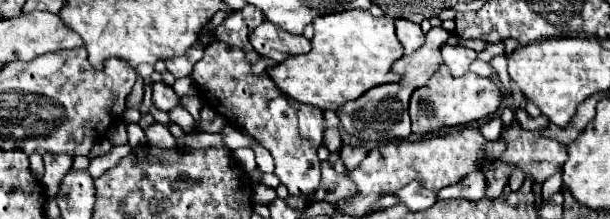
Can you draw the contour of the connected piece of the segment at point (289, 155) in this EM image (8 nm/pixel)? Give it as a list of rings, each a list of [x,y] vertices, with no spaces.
[[[213,39],[205,47],[203,59],[193,67],[191,79],[203,91],[203,101],[219,115],[225,115],[237,127],[257,139],[275,159],[275,175],[287,187],[289,195],[313,195],[321,173],[317,149],[323,143],[323,111],[289,99],[273,87],[267,69],[277,65],[273,59],[249,63],[243,49]]]

